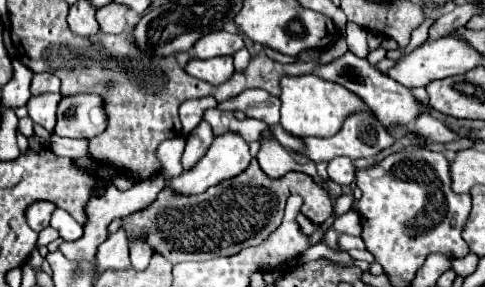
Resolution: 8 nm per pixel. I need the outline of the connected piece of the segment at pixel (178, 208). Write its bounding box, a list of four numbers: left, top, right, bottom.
[121,158,333,264]

